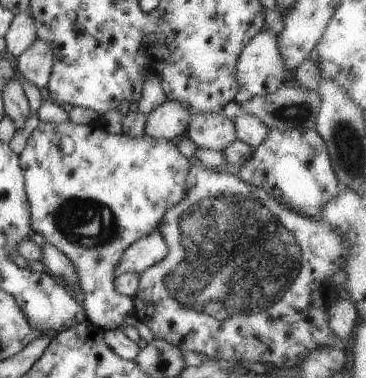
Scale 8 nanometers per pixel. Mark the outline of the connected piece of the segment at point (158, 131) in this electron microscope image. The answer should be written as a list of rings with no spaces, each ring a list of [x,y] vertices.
[[[166,99],[160,106],[146,114],[144,136],[175,141],[182,137],[190,118],[192,113],[186,110],[186,106],[182,106],[176,100]]]

